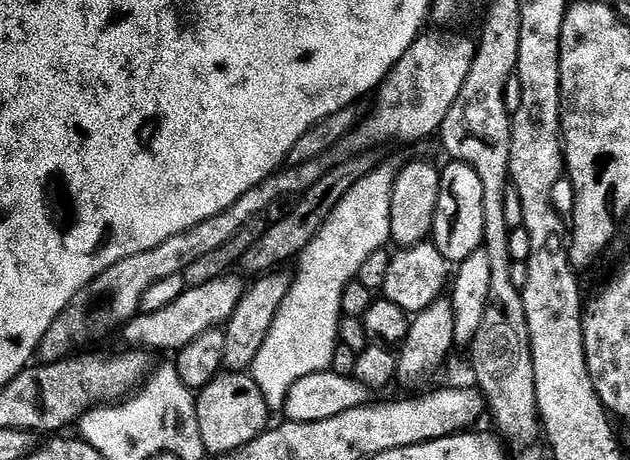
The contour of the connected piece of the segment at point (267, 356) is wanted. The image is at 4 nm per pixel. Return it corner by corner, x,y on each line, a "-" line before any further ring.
378,165
367,173
331,210
327,222
302,250
297,264
297,277
292,277
287,298
280,304
271,330
253,359
249,373
264,390
270,409
285,405
288,388
307,374
328,371
333,364
341,336
342,300
346,286
356,281
363,262
391,240
391,194
395,170

